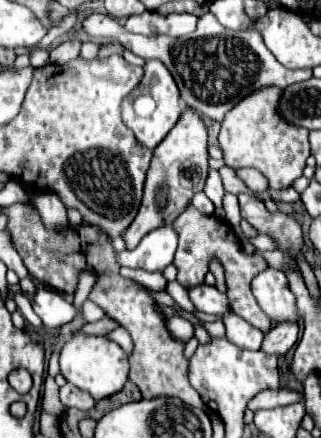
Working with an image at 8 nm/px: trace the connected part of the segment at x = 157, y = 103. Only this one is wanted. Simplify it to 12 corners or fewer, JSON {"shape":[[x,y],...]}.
{"shape":[[157,59],[121,103],[121,117],[149,149],[177,123],[177,83]]}

